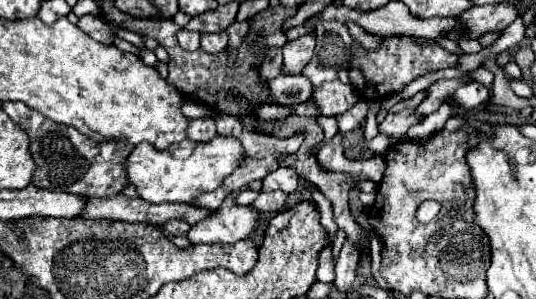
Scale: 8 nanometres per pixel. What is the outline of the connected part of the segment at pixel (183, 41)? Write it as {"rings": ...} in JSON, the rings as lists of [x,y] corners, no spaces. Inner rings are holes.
{"rings":[[[180,28],[176,38],[184,50],[198,50],[200,48],[200,34],[198,32],[190,32],[186,28]]]}

